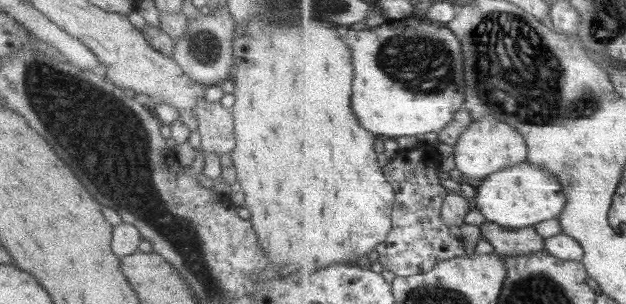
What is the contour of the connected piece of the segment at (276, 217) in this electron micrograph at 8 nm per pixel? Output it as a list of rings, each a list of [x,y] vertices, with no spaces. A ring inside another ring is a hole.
[[[253,17],[246,22],[240,22],[234,28],[232,61],[235,64],[235,73],[231,78],[234,84],[232,93],[234,103],[230,112],[236,143],[230,151],[230,155],[236,180],[244,194],[243,206],[251,212],[251,218],[248,221],[253,226],[253,230],[257,230],[255,232],[257,246],[261,246],[261,250],[267,256],[267,260],[271,262],[271,266],[279,266],[279,268],[291,266],[291,270],[299,270],[299,272],[317,272],[336,264],[357,265],[359,258],[376,250],[388,239],[389,233],[392,231],[392,212],[396,189],[388,181],[388,177],[383,174],[383,168],[379,168],[377,150],[375,150],[377,136],[360,125],[360,120],[352,109],[354,64],[352,52],[342,38],[343,35],[344,32],[341,33],[339,28],[333,26],[329,21],[319,21],[318,19],[311,19],[311,21],[303,19],[303,21],[297,21],[295,26],[283,26],[282,22],[270,22],[270,20],[260,20],[259,17]]]

